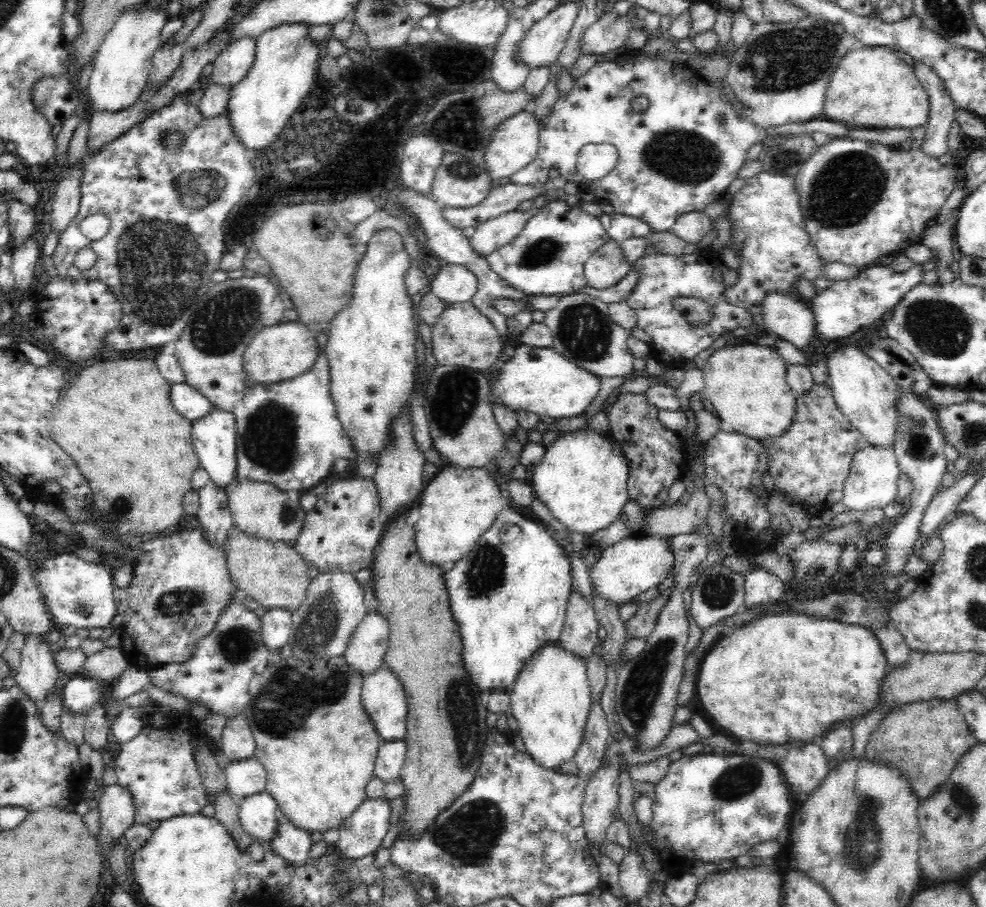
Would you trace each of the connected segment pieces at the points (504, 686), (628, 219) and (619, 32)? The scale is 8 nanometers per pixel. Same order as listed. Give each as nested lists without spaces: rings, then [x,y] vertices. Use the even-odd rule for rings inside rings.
[[[506,502],[492,527],[476,542],[474,549],[455,564],[445,568],[444,585],[449,593],[449,607],[453,619],[461,634],[465,671],[484,694],[496,688],[510,693],[511,686],[524,665],[546,647],[546,644],[559,640],[566,616],[566,606],[573,592],[570,556],[557,543],[548,528],[544,528],[512,503]],[[509,525],[519,526],[522,530],[516,540],[504,544],[500,532]]]
[[[603,212],[598,218],[609,238],[618,244],[628,238],[642,238],[651,233],[648,223],[626,214]]]
[[[613,11],[604,13],[580,36],[580,53],[601,56],[620,49],[628,38],[633,20],[632,12],[623,16]]]

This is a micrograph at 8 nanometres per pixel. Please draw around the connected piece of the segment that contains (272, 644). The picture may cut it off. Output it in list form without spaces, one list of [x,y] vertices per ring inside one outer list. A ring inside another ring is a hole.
[[[272,608],[261,616],[261,635],[263,645],[270,653],[281,650],[289,641],[292,628],[291,614],[284,608]]]

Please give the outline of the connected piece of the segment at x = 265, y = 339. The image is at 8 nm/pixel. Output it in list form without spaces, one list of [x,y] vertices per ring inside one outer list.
[[[284,321],[264,328],[250,341],[243,354],[244,370],[257,383],[280,383],[304,375],[316,362],[318,352],[315,333],[300,322]]]

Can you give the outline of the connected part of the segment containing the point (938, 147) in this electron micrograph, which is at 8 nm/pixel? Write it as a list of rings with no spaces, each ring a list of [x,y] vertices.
[[[915,61],[912,68],[930,101],[928,122],[924,125],[926,130],[921,149],[926,156],[940,158],[947,152],[948,130],[952,122],[955,122],[958,108],[951,100],[946,86],[932,72],[932,69],[928,69],[926,65],[918,61]]]

